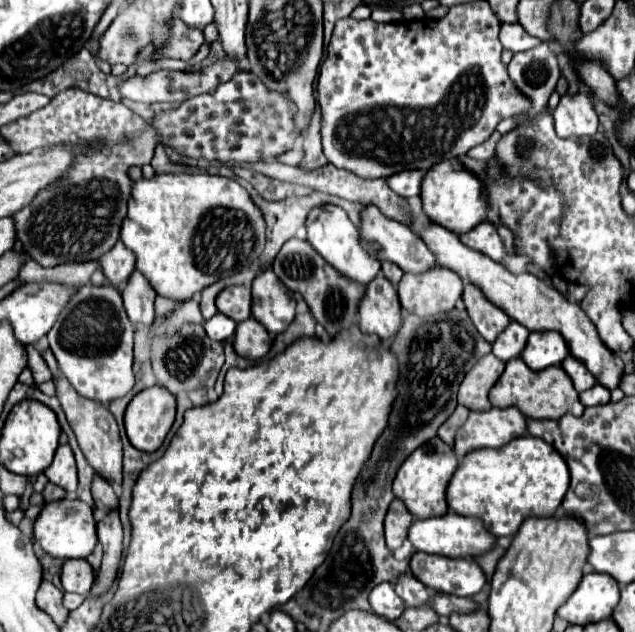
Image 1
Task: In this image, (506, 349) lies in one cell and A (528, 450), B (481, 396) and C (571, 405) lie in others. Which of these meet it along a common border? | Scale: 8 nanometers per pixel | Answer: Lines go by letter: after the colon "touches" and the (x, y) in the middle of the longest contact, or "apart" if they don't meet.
A: apart
B: touches (498, 357)
C: touches (512, 359)

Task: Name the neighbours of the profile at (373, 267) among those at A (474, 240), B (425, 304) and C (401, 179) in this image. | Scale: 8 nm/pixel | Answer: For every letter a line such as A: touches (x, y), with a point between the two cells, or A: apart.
A: apart
B: apart
C: apart

